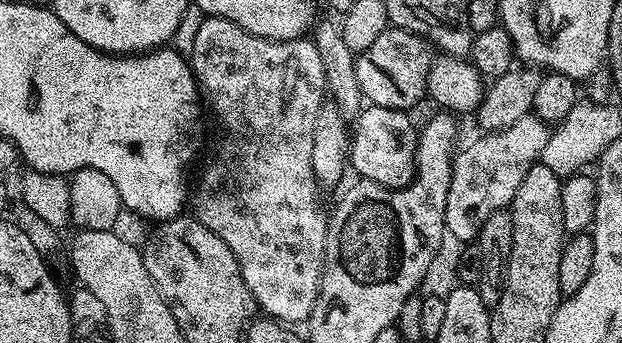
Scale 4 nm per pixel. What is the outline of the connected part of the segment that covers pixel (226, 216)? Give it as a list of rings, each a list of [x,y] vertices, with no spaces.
[[[221,16],[204,17],[202,26],[199,27],[192,42],[190,63],[192,75],[196,77],[196,83],[206,101],[207,111],[209,108],[216,115],[216,149],[213,150],[212,157],[209,158],[208,165],[205,166],[204,173],[200,176],[200,188],[193,187],[191,189],[190,212],[192,208],[191,215],[202,226],[206,226],[206,230],[218,234],[218,238],[222,238],[222,242],[226,242],[226,246],[234,254],[236,265],[240,268],[249,294],[256,301],[257,309],[265,317],[278,320],[282,324],[300,326],[307,321],[308,316],[314,310],[314,302],[320,293],[320,279],[324,269],[324,243],[326,242],[329,213],[326,208],[324,212],[323,206],[320,205],[322,192],[312,173],[310,154],[314,151],[314,118],[318,118],[318,110],[325,103],[326,85],[322,70],[322,58],[311,39],[301,39],[295,45],[296,52],[288,53],[288,48],[289,45],[285,41],[258,38],[254,34],[242,30],[242,26],[238,26]]]

